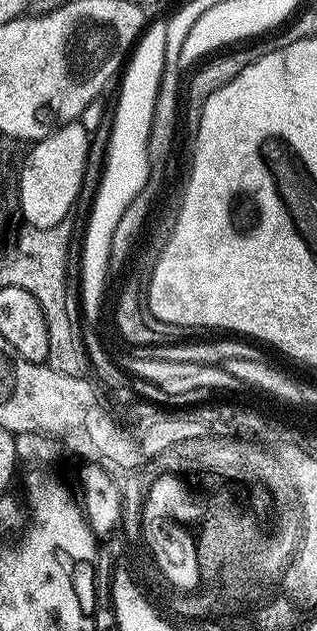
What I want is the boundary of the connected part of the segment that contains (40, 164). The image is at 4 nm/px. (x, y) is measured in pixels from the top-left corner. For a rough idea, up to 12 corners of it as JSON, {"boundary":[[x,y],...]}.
{"boundary":[[66,123],[33,144],[18,175],[27,228],[73,212],[91,132]]}

